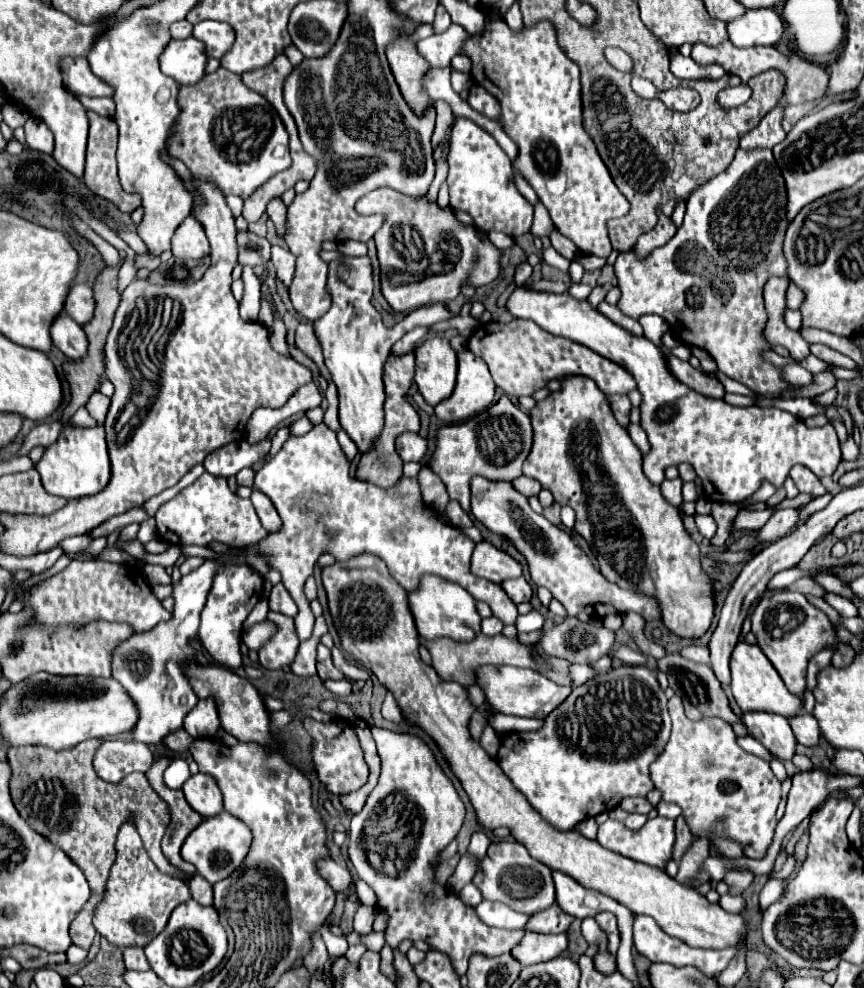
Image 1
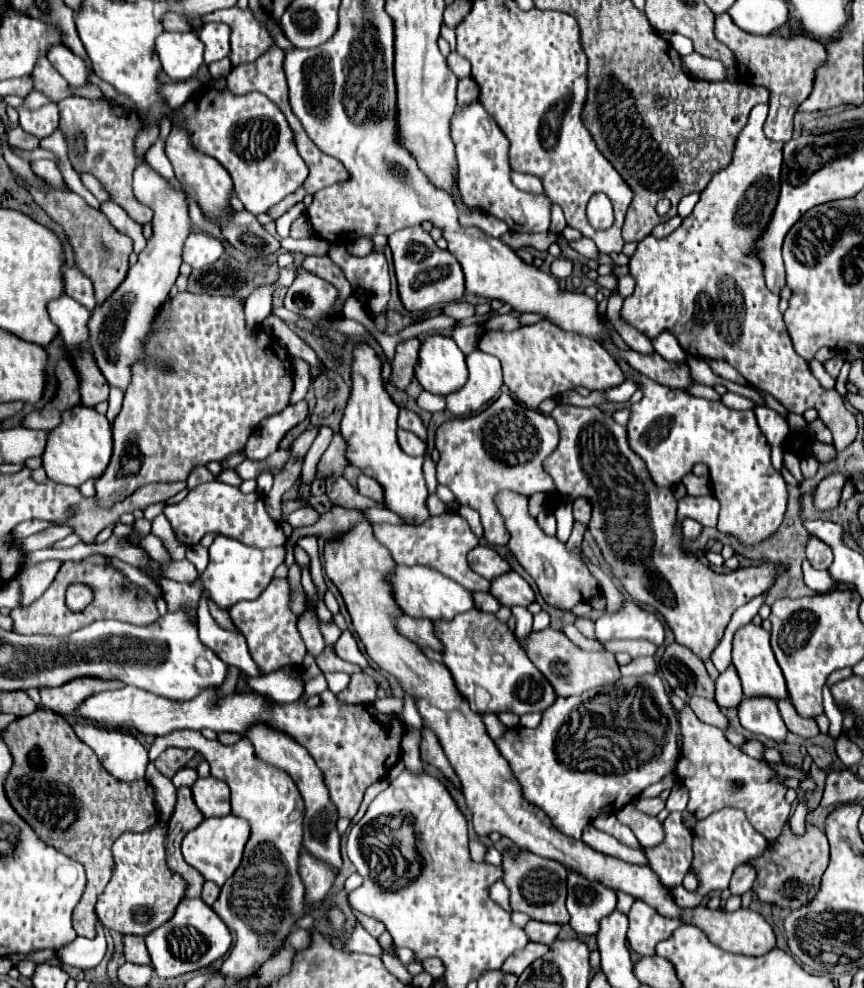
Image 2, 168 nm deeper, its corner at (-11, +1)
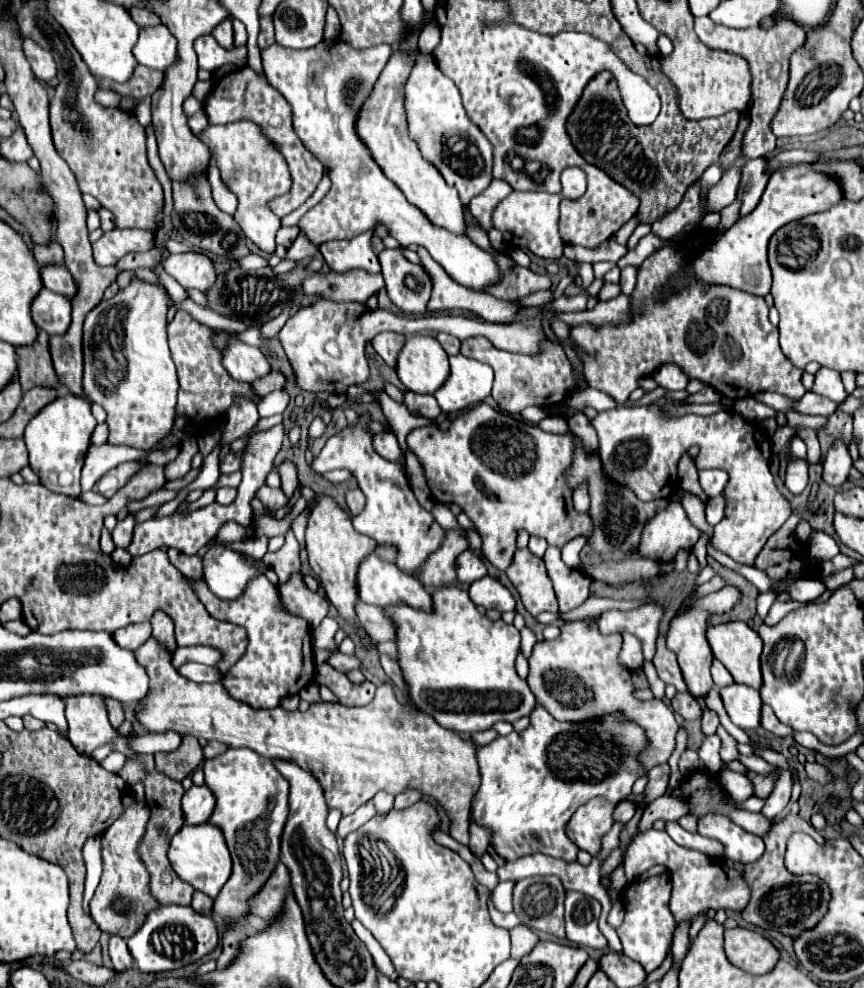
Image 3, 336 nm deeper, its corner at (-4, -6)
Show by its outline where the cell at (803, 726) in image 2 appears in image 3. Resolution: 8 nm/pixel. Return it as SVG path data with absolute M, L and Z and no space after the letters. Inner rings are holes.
M762 704L762 718L760 718L760 726L768 732L772 732L774 736L790 736L792 730L788 730L788 726L784 726L774 714L772 714L772 708L768 704Z

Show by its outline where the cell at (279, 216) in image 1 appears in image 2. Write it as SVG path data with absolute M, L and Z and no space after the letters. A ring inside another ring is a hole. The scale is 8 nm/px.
M301 215L299 219L293 221L293 225L291 225L291 237L293 239L303 239L303 237L309 237L311 233L313 231L311 231L311 225L309 225L309 221L307 221L305 215Z

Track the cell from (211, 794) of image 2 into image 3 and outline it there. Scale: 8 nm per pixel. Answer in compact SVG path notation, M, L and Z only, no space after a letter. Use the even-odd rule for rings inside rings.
M192 786L182 798L186 824L204 824L214 810L214 794L208 786Z

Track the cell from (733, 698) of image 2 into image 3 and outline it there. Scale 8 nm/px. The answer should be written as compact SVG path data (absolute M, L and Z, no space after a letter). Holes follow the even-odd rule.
M704 710L704 714L702 714L702 734L704 734L704 736L712 736L712 734L716 732L718 724L720 724L720 720L718 720L716 712Z

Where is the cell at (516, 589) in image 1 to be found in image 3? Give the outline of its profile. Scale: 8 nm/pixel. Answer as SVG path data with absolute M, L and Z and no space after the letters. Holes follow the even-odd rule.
M484 576L476 582L472 582L470 588L468 588L468 594L470 594L470 600L474 604L484 606L484 608L492 608L492 610L498 610L498 612L514 610L514 604L516 604L510 590L504 588L492 576Z

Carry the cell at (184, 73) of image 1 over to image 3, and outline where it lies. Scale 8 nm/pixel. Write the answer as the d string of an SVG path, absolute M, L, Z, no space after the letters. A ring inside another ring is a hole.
M164 24L140 28L140 38L132 48L132 54L138 64L162 72L176 62L176 38Z

